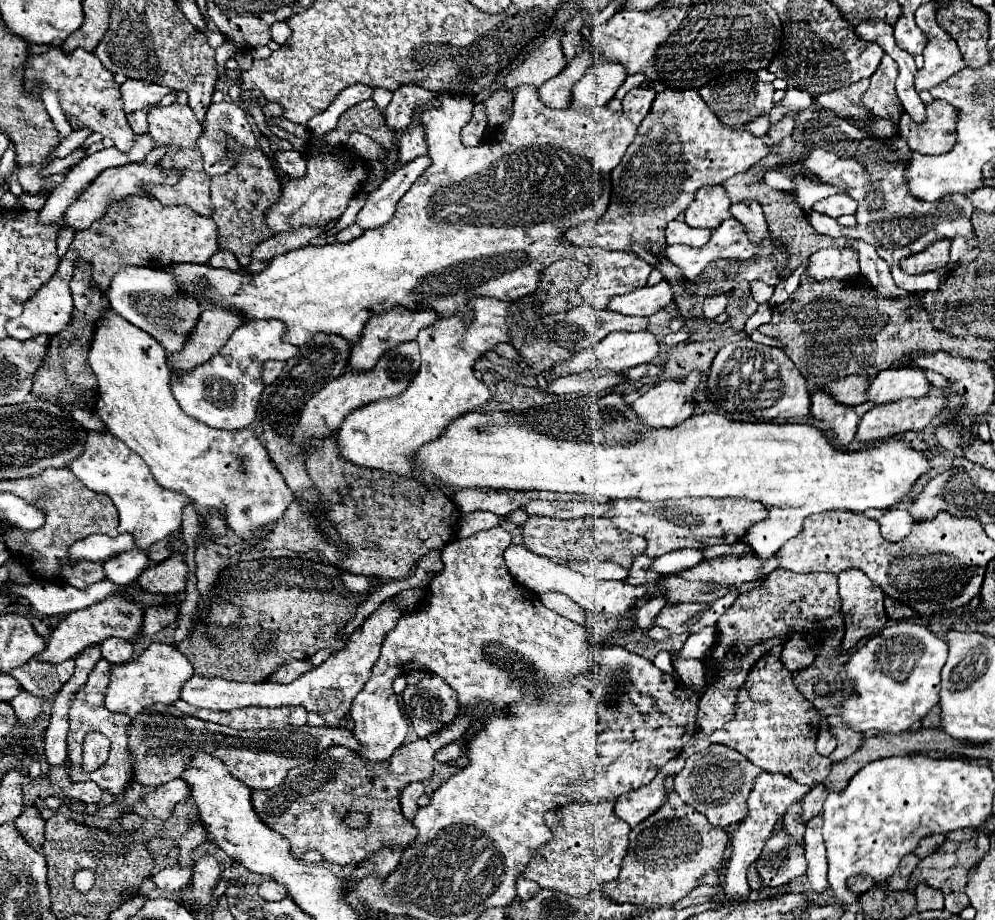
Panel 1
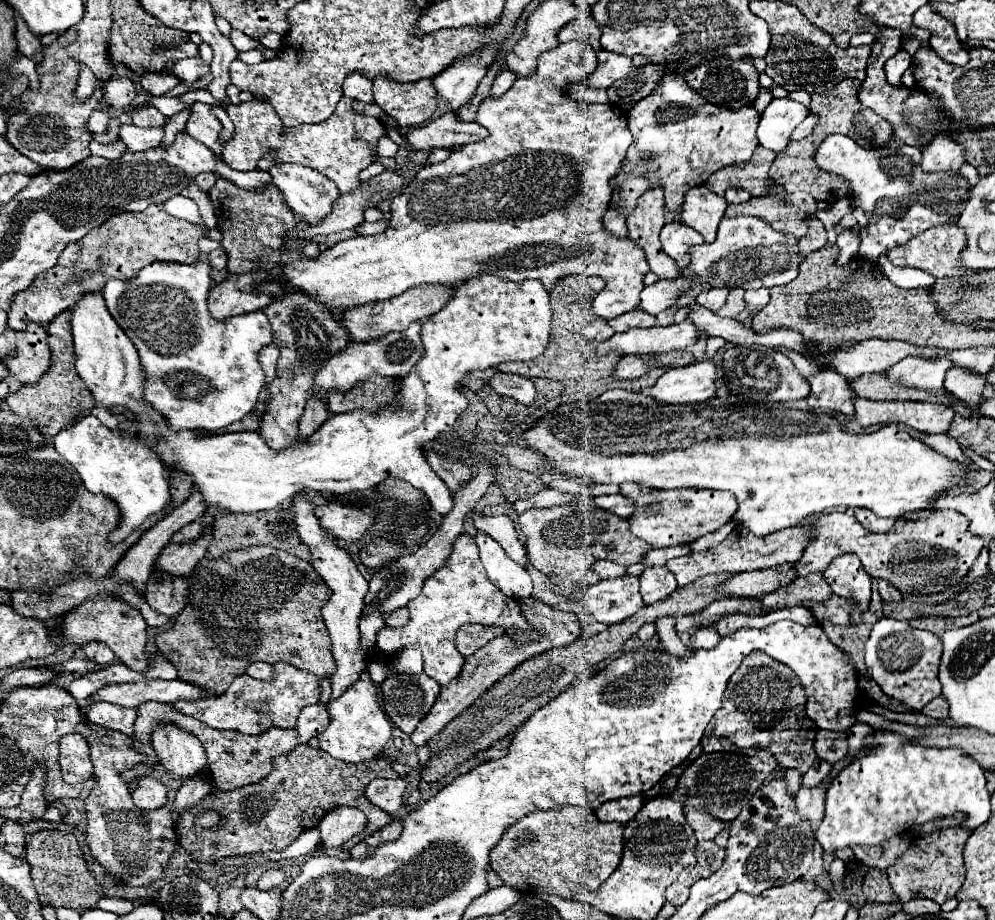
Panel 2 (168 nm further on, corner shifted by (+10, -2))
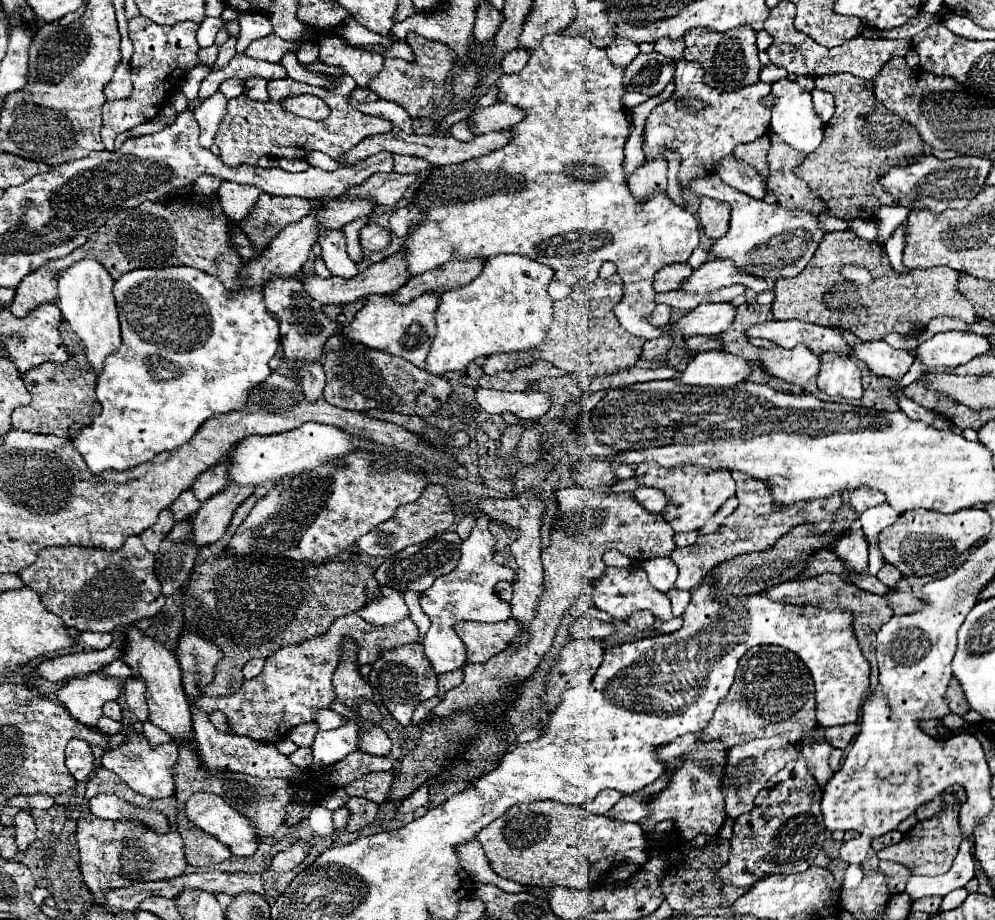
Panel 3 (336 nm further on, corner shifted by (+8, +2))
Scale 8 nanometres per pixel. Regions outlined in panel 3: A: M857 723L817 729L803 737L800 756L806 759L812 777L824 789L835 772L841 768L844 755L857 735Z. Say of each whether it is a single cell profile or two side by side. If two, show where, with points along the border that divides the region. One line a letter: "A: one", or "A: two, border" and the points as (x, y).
A: two, border (825, 728), (824, 738), (830, 749), (828, 765), (834, 773)

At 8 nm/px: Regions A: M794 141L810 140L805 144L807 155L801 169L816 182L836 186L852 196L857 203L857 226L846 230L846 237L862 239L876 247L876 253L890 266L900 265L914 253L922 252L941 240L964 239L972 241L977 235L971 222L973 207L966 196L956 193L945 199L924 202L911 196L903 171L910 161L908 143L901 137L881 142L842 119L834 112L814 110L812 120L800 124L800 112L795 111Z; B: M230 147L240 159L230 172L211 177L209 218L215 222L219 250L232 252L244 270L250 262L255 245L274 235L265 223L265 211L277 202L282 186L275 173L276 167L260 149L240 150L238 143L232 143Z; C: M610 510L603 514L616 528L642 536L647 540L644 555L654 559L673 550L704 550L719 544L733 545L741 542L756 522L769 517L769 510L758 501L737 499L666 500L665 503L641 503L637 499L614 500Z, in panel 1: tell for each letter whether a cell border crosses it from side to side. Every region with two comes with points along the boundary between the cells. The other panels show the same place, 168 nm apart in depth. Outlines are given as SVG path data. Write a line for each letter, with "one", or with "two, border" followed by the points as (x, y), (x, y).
A: one
B: one
C: one

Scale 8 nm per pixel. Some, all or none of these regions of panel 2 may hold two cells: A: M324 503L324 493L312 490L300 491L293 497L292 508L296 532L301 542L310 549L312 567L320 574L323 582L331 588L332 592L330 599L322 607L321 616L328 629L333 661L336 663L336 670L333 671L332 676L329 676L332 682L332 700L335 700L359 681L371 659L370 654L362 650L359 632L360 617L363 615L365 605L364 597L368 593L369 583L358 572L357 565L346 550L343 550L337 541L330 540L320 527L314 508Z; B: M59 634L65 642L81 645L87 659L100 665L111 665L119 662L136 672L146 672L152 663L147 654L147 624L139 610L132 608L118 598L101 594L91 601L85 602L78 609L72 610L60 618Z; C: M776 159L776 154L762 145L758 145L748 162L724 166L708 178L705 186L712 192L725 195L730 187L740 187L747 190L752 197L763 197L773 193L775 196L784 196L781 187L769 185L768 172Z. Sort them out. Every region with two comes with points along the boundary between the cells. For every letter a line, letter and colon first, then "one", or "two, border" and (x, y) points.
A: one
B: two, border (81, 645), (92, 640), (102, 641), (117, 661)
C: one

